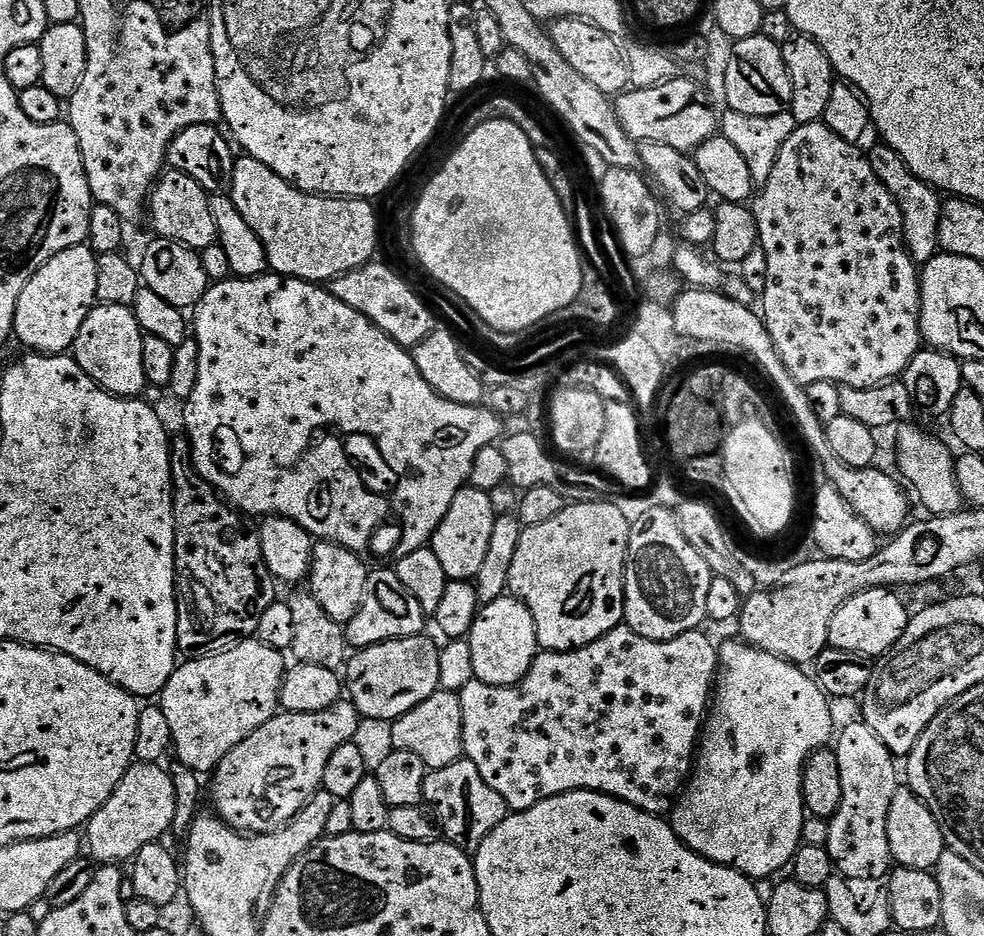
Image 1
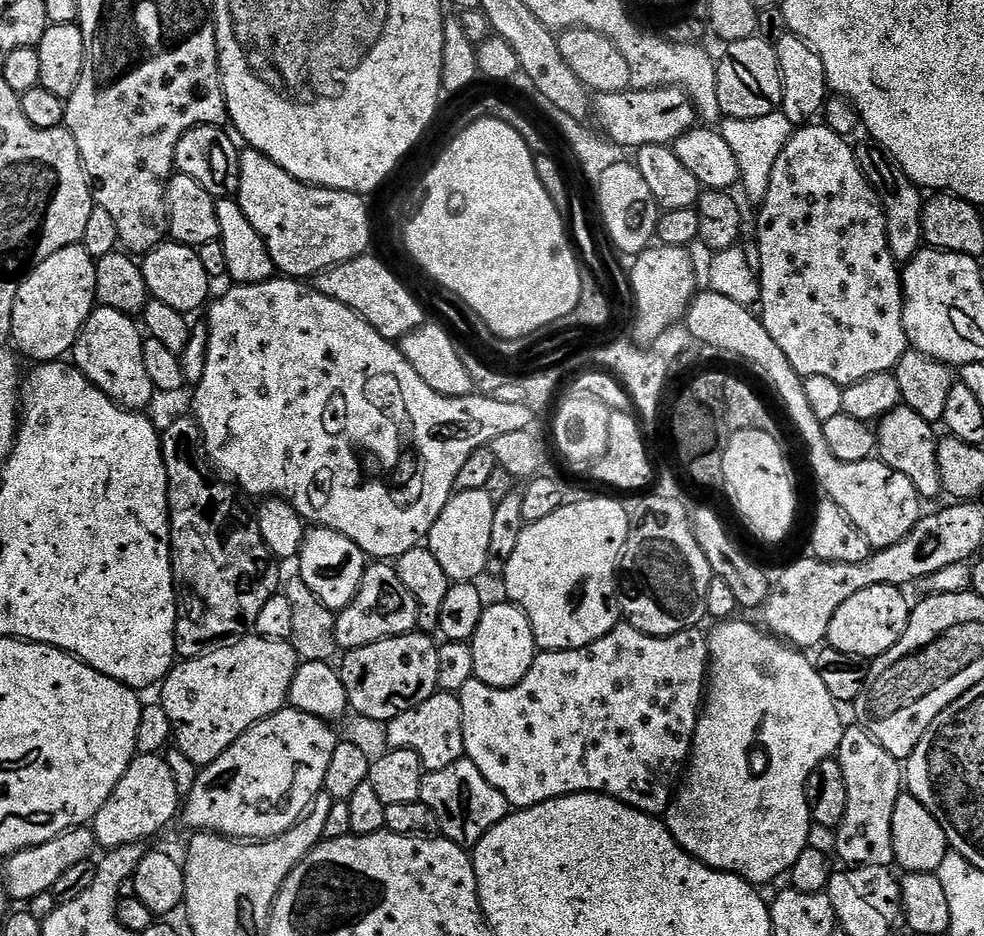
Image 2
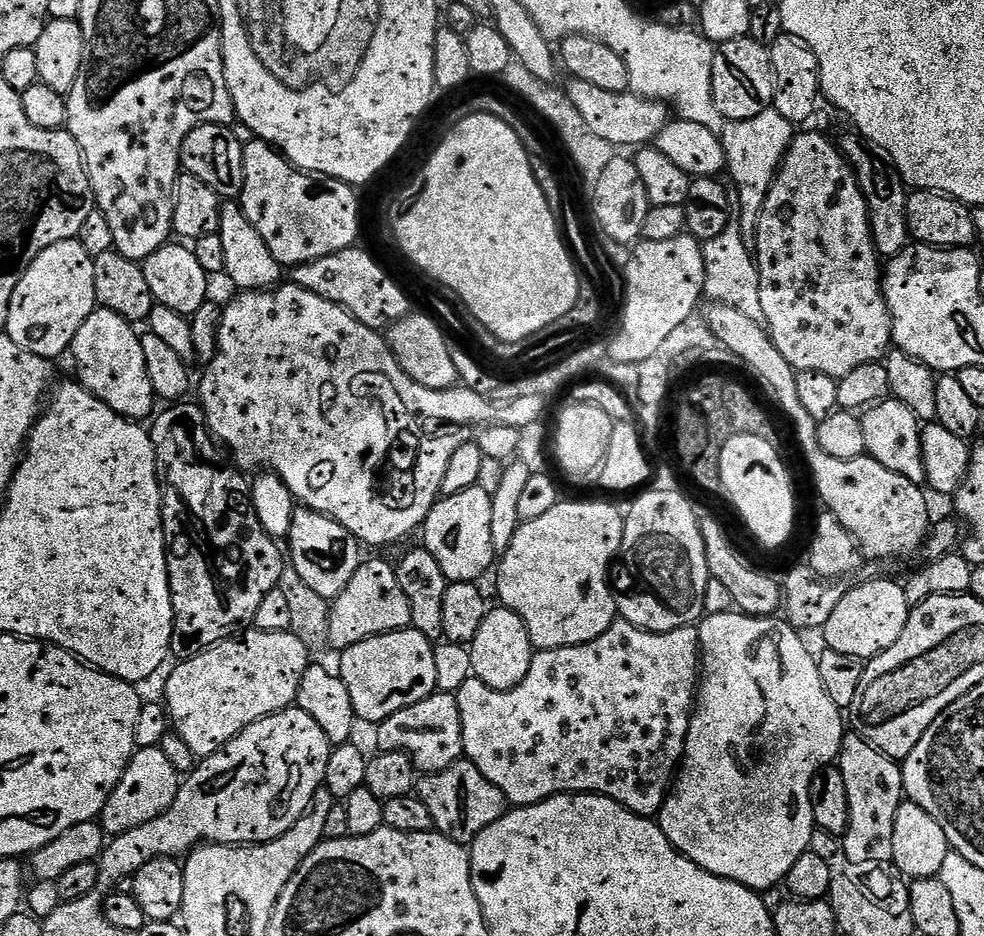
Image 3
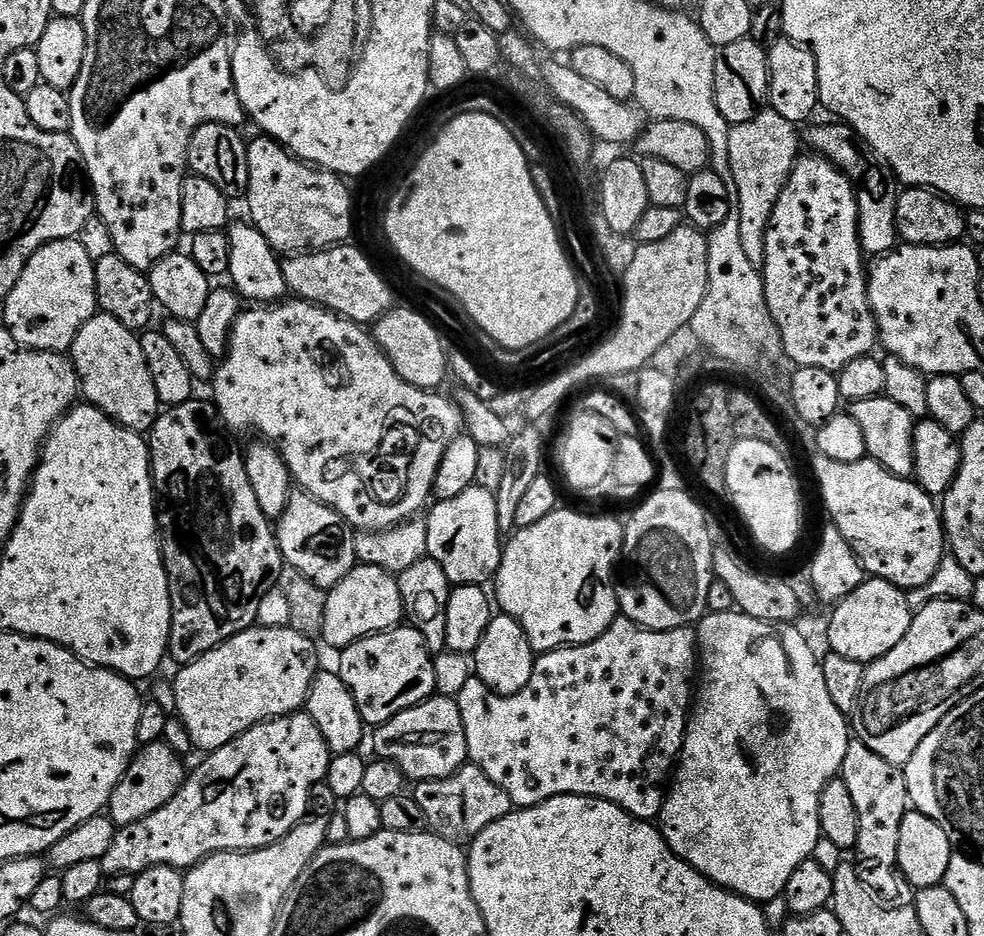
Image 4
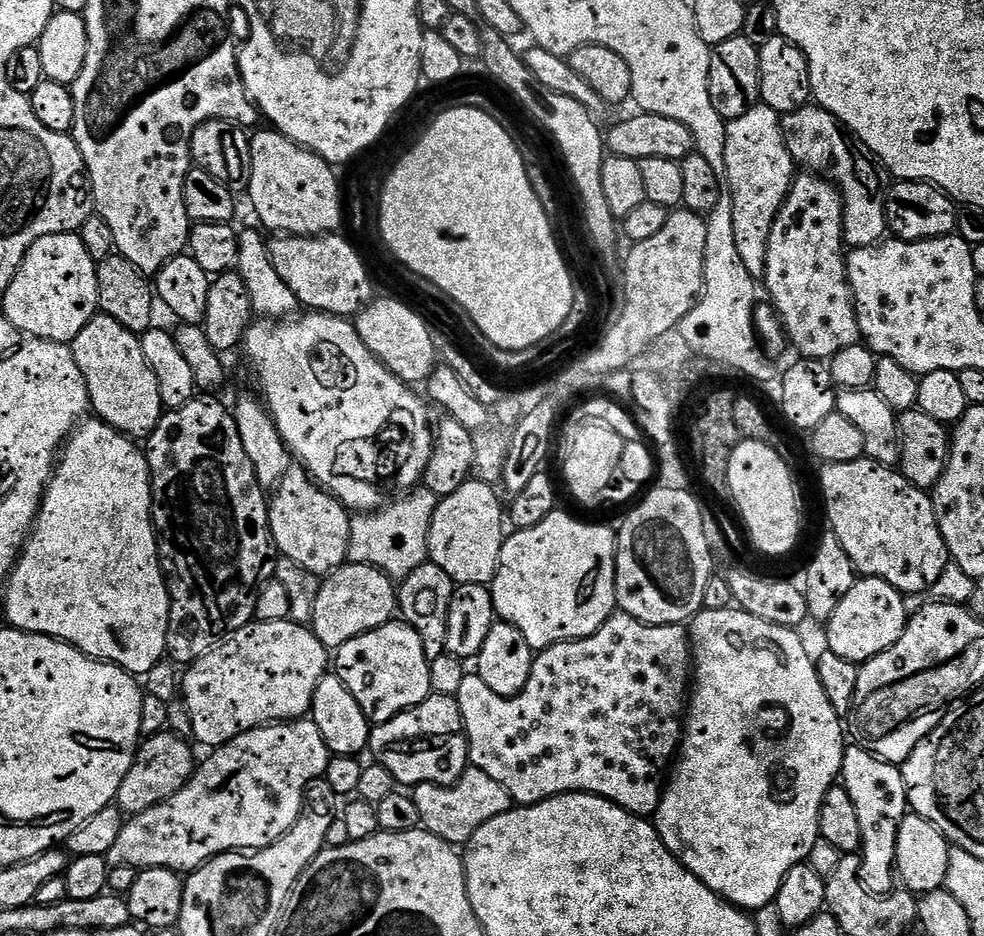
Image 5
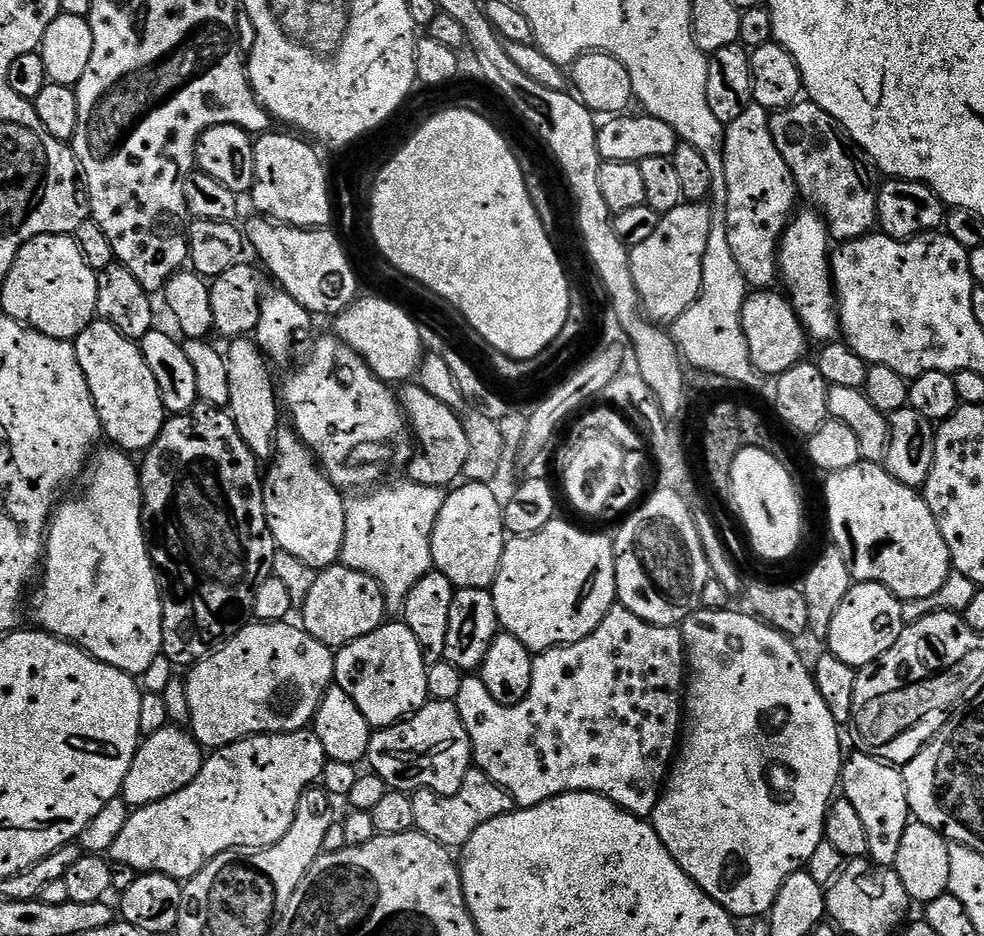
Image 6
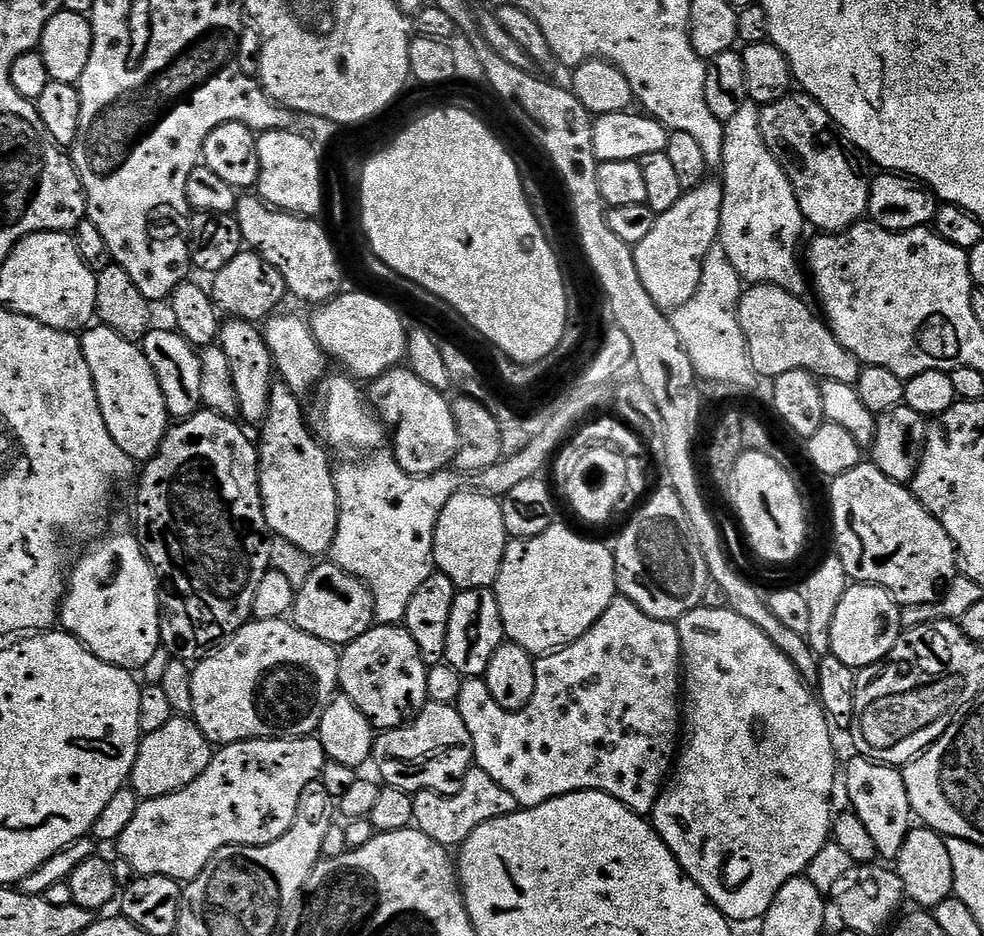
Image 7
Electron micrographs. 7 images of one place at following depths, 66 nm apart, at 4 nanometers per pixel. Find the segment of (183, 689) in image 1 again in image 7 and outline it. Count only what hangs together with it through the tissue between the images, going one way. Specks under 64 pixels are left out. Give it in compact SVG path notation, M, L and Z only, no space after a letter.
M255 618L240 627L232 639L216 649L210 656L204 657L192 668L192 689L194 690L194 706L190 713L191 719L195 720L198 727L202 730L204 737L213 746L223 746L225 744L237 744L243 740L270 740L273 738L287 738L290 736L310 736L319 729L322 722L322 714L326 706L335 700L340 686L340 652L337 645L322 642L322 638L314 638L314 634L306 634L301 628L282 620L257 620Z

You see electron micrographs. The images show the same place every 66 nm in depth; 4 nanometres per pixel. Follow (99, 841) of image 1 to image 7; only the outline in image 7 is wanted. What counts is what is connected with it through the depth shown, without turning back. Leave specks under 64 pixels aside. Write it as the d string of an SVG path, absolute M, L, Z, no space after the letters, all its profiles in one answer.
M173 718L162 726L162 730L154 730L141 739L138 758L132 767L130 786L144 800L169 796L171 792L190 786L190 782L194 782L194 778L198 778L202 770L210 766L213 755L214 746L204 737L195 720Z

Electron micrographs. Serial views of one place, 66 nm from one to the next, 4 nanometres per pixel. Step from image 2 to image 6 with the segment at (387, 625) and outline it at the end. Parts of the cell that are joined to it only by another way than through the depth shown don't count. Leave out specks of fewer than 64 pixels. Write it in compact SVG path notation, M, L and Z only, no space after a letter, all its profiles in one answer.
M337 562L319 573L302 603L302 627L326 647L339 650L344 645L378 630L385 623L386 605L380 583L370 574L348 568Z

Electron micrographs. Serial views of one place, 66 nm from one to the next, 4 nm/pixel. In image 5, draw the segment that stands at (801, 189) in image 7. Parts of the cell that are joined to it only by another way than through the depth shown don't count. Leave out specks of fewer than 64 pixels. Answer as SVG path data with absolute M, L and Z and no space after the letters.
M805 106L785 112L780 125L793 161L799 167L800 164L804 167L801 169L823 176L840 193L844 201L845 245L849 249L873 248L875 244L881 243L888 232L888 215L884 209L882 188L880 192L881 169L872 153L860 146L855 156L840 121L819 106Z

